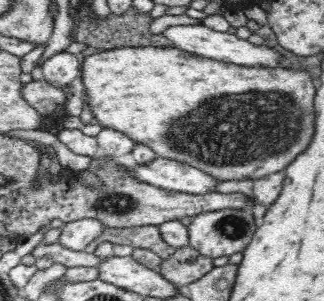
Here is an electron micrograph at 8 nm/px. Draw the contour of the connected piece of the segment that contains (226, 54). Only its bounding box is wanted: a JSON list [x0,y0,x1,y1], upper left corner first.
[160,23,280,67]

